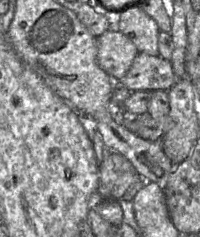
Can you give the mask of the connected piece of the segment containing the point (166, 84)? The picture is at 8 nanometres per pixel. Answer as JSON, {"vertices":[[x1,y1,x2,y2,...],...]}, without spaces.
{"vertices":[[138,53,130,69,120,81,114,81,130,91,169,91,178,81,171,61,146,53]]}

